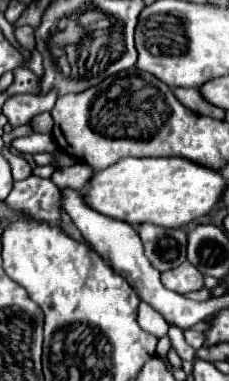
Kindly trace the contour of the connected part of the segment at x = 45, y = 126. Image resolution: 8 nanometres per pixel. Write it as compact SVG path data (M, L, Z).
M38 114L30 124L34 126L34 132L40 132L40 134L52 132L52 116L50 114Z

